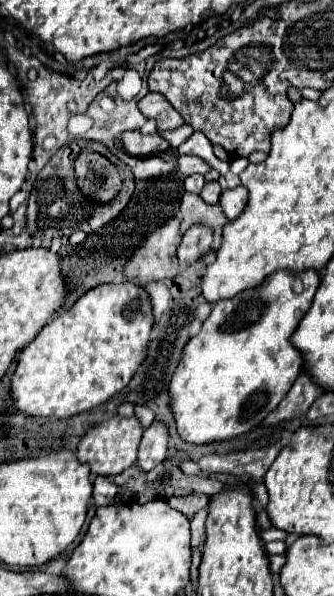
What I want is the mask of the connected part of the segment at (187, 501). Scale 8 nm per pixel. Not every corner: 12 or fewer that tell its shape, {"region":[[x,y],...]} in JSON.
{"region":[[190,493],[170,497],[170,505],[188,519],[208,505],[208,495]]}

